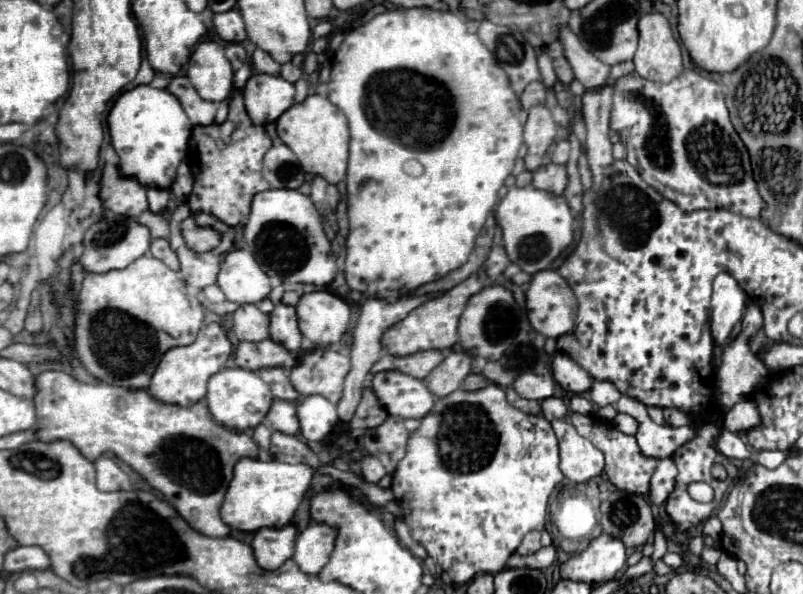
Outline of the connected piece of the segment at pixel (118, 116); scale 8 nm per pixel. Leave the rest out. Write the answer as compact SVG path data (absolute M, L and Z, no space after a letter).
M138 85L124 91L108 113L108 129L110 143L120 159L120 175L136 177L136 181L144 187L170 189L176 179L178 165L186 155L192 133L192 123L172 93L150 85Z

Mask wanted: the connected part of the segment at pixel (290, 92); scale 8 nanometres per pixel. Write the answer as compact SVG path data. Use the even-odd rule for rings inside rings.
M254 73L244 85L244 105L256 125L272 123L294 105L294 85L280 75Z

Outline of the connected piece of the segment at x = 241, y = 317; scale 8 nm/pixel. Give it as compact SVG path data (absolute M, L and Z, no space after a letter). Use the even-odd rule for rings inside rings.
M242 305L234 311L234 335L240 341L268 339L268 317L256 305Z

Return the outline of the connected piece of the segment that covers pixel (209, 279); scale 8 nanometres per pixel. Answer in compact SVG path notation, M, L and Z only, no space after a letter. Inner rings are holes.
M182 203L176 207L176 211L170 217L170 247L176 251L178 261L180 261L180 273L184 277L184 281L192 287L206 287L212 285L216 281L216 273L220 271L220 261L224 257L224 253L232 247L234 241L234 229L224 225L222 221L216 221L210 215L198 213L194 215L196 225L204 225L204 227L212 227L214 231L218 231L222 235L222 241L218 247L214 247L212 251L206 253L192 253L188 249L188 245L184 243L182 231L180 231L180 223L182 219L186 219L186 215L192 215L188 205Z

